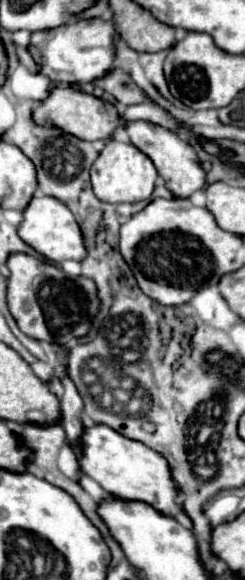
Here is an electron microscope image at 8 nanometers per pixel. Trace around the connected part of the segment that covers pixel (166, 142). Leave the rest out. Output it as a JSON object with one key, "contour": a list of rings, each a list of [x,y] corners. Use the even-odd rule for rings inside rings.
{"contour":[[[130,121],[126,125],[126,133],[130,137],[130,141],[152,159],[158,175],[166,181],[166,187],[172,191],[174,197],[190,197],[192,193],[200,191],[206,185],[206,171],[202,169],[196,149],[184,141],[182,137],[178,137],[174,131],[164,129],[160,125],[154,123],[146,123],[146,121]]]}

